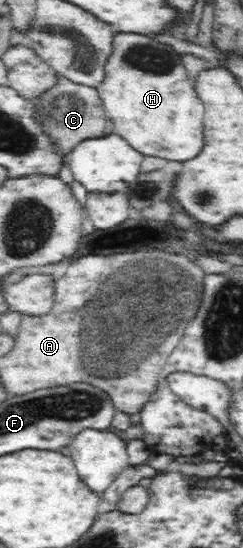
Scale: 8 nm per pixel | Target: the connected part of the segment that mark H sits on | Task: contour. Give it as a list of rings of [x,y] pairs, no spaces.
[[[116,32],[113,45],[113,53],[105,65],[107,77],[97,89],[104,114],[113,124],[113,133],[125,139],[142,157],[179,161],[182,164],[197,157],[205,143],[203,103],[195,93],[195,83],[187,78],[187,71],[181,62],[182,55],[171,45],[146,34]]]

